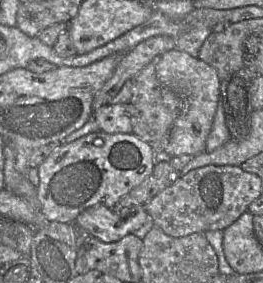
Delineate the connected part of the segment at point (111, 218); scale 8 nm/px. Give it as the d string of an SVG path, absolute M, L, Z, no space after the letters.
M100 204L83 210L75 221L91 236L111 243L141 228L148 219L145 205L127 206L117 210Z

